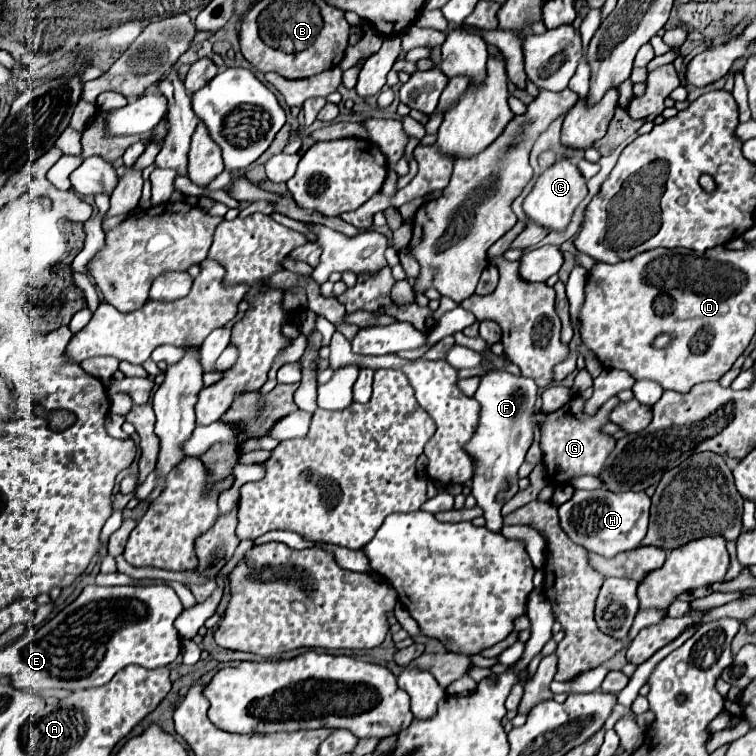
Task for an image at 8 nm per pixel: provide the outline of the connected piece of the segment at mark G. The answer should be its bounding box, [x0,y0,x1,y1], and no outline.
[540,397,620,485]

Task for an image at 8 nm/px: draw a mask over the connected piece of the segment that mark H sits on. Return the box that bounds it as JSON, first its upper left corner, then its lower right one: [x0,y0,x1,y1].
[558,491,650,557]

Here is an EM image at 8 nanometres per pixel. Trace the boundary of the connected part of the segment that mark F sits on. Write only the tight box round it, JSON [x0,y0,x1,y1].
[464,371,538,531]

